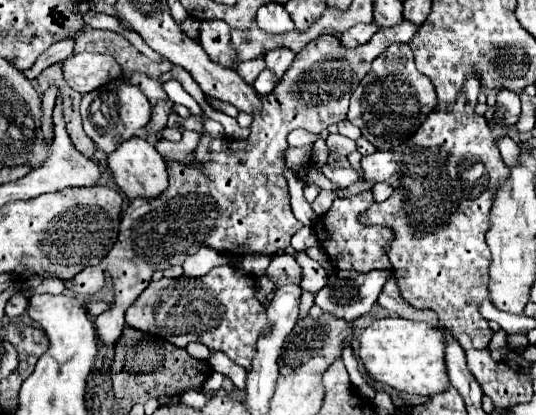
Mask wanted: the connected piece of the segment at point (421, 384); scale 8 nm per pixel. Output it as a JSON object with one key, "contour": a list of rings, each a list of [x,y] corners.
{"contour":[[[380,318],[362,330],[358,356],[374,380],[402,394],[428,396],[442,392],[448,384],[442,350],[444,342],[438,328],[426,322],[410,322],[404,318]]]}

